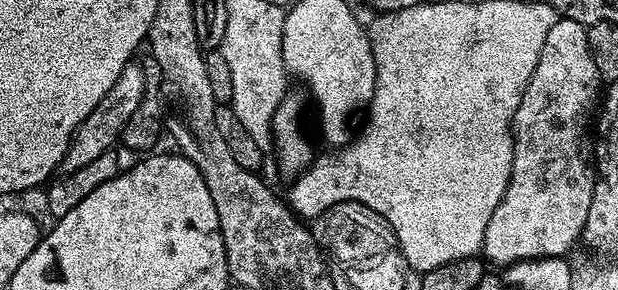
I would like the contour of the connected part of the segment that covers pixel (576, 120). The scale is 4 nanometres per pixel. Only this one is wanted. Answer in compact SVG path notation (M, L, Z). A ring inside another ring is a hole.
M556 17L553 28L549 28L549 36L545 36L545 48L541 48L537 68L533 68L533 76L511 121L511 135L515 141L513 172L505 196L489 219L489 228L485 228L481 254L488 263L496 262L499 268L506 268L521 260L561 258L575 241L578 243L582 239L597 181L597 166L593 161L593 119L600 102L601 79L589 48L587 27L577 20Z

